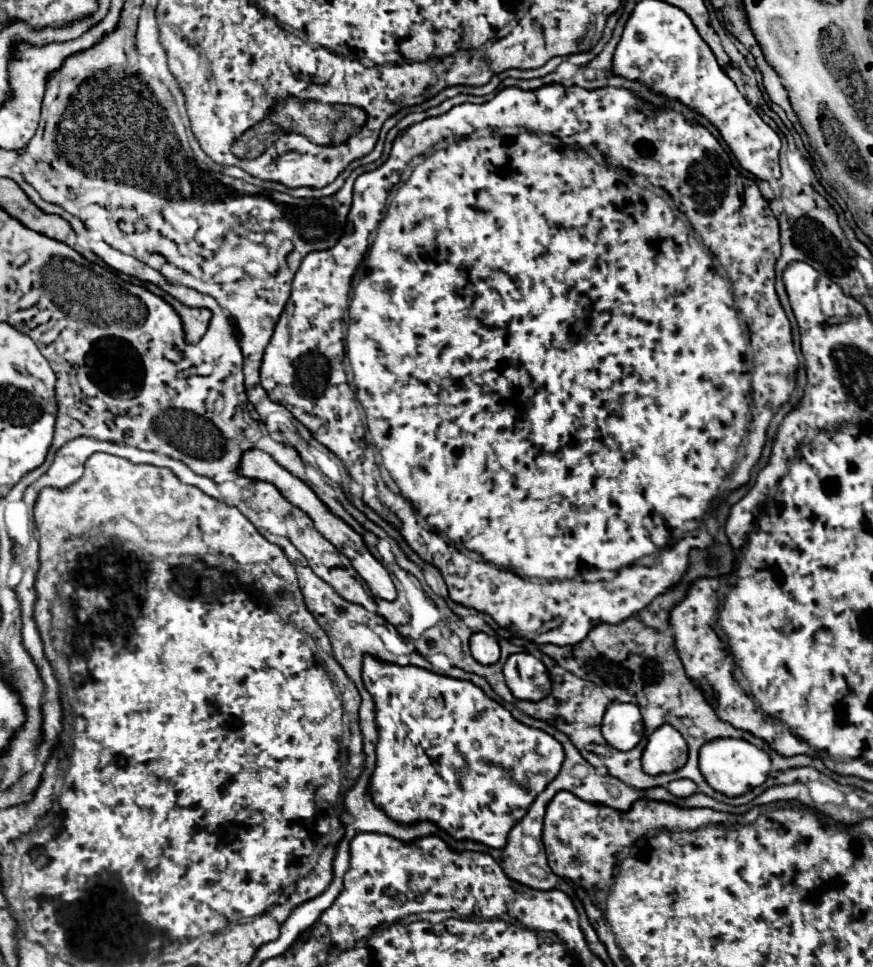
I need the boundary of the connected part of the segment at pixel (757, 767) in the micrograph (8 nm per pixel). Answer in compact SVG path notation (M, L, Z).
M715 739L701 747L699 769L715 791L719 791L727 797L739 797L765 783L765 779L771 771L771 759L765 751L761 751L759 747L755 747L743 739Z

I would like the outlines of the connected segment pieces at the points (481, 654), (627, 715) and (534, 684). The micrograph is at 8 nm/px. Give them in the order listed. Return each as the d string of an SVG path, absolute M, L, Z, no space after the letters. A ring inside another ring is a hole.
M473 633L469 643L475 661L483 665L491 665L499 661L499 643L495 637L489 637L487 633Z
M613 701L605 711L601 733L605 741L617 751L631 751L643 737L643 719L639 707L633 703Z
M515 653L507 659L505 681L511 693L523 701L539 701L551 693L551 679L545 665L531 653Z

